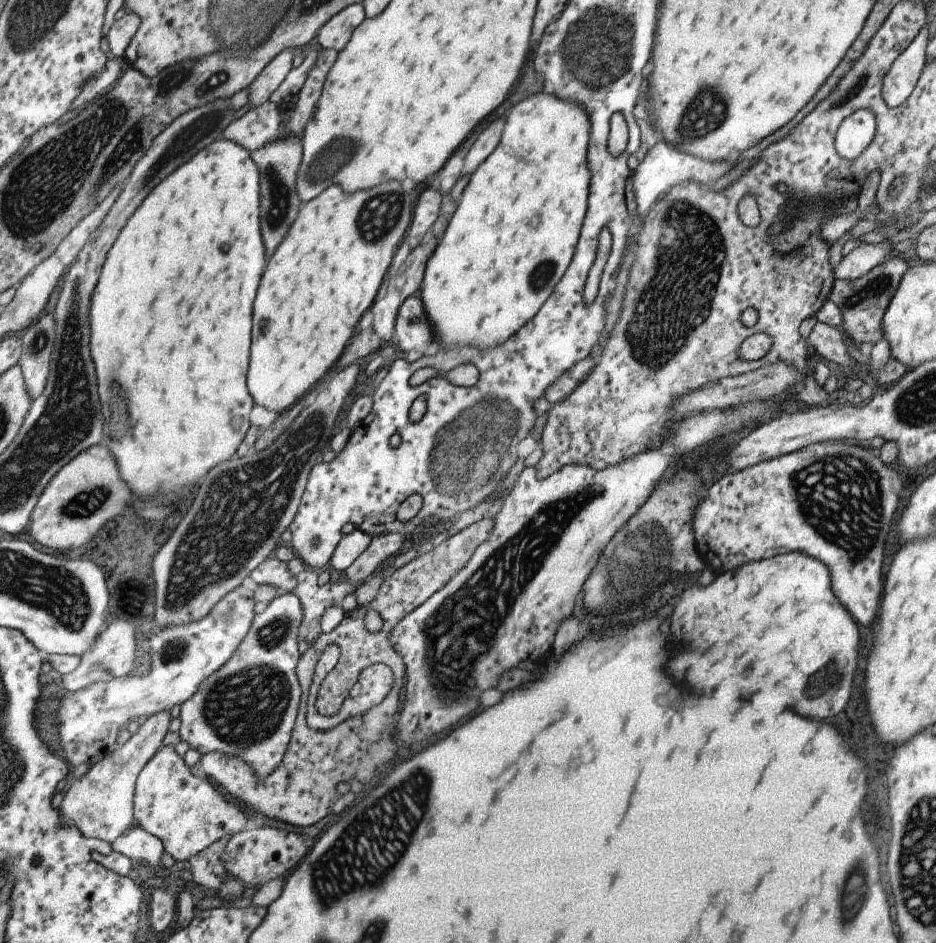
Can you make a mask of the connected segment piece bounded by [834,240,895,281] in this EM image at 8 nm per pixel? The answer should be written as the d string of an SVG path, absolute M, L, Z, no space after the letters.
M892 240L880 244L862 243L858 248L854 248L848 256L843 257L834 270L835 279L856 281L894 255Z

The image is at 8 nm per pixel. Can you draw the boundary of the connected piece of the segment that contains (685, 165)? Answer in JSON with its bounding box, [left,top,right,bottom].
[632,139,736,218]

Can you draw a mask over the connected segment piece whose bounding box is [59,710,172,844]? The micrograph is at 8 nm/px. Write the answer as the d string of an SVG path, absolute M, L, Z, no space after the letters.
M162 710L142 719L137 733L125 744L111 750L94 766L86 768L86 774L72 782L72 786L65 792L59 806L60 822L64 826L78 826L84 838L98 838L110 844L128 831L135 822L133 798L138 775L163 746L171 716L170 710Z

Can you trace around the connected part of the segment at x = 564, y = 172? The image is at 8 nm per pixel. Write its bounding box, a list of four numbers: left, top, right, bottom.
[418,89,591,351]

